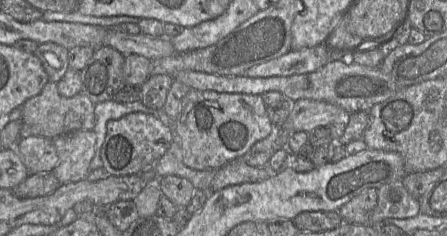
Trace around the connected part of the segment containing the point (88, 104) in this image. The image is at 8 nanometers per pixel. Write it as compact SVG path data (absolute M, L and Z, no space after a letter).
M49 81L40 94L28 99L21 106L23 135L54 139L78 131L93 130L96 123L95 106L83 93L70 98L60 95L57 83Z

